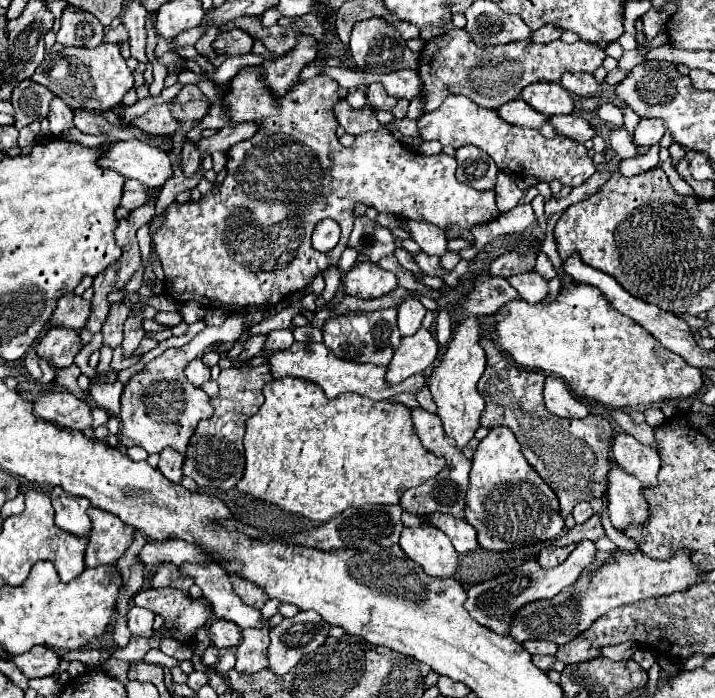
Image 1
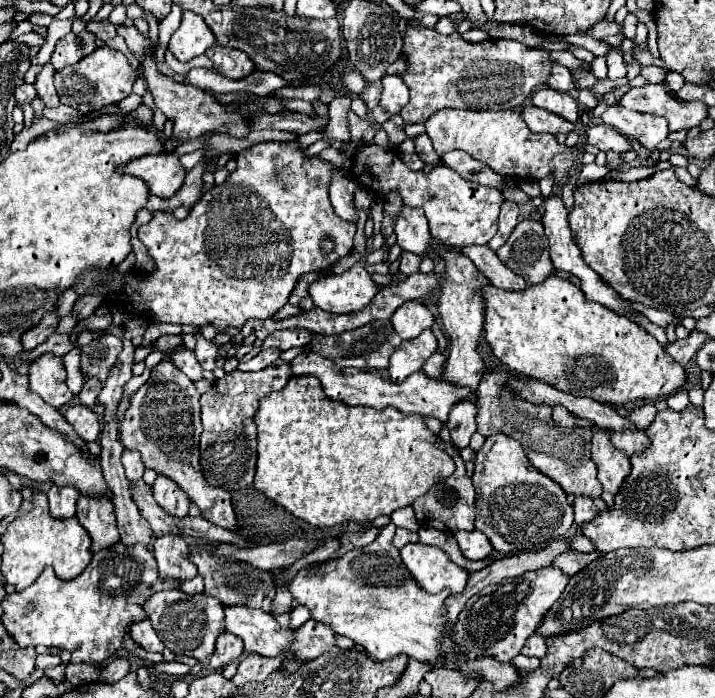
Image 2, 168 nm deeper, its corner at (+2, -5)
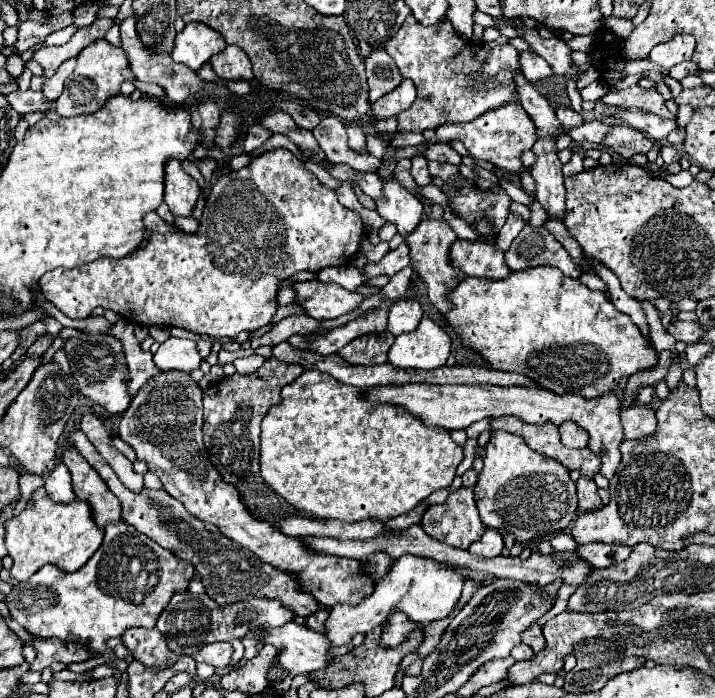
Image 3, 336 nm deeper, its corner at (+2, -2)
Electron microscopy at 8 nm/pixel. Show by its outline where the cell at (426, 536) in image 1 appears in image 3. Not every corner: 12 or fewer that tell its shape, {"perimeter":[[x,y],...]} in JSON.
{"perimeter":[[397,558],[357,606],[335,604],[323,634],[345,646],[393,610],[445,618],[463,576],[433,558]]}

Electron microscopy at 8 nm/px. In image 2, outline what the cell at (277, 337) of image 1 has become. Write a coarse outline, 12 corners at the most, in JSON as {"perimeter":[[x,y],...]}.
{"perimeter":[[263,349],[247,363],[239,363],[241,371],[261,371],[279,355],[279,349]]}

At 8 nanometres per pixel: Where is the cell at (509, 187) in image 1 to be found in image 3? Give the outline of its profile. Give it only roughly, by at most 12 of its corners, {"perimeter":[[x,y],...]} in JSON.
{"perimeter":[[509,214],[497,234],[497,248],[509,250],[525,222]]}

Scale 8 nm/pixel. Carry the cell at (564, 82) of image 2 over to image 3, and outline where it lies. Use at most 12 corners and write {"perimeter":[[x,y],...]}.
{"perimeter":[[521,52],[529,82],[553,76],[551,66],[535,52]]}

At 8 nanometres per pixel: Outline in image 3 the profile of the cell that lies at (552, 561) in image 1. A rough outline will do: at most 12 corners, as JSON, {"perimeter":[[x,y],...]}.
{"perimeter":[[581,544],[575,554],[593,568],[629,556],[631,548]]}

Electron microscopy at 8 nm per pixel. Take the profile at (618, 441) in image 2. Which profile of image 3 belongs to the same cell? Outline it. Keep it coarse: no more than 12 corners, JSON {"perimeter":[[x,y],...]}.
{"perimeter":[[647,406],[621,410],[625,440],[655,432],[655,414]]}

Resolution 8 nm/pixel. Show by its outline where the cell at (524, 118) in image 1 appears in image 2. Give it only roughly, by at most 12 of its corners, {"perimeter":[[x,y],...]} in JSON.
{"perimeter":[[525,107],[523,119],[533,133],[565,133],[575,125],[559,115]]}

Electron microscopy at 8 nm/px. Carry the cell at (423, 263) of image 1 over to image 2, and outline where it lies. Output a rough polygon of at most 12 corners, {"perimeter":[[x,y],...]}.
{"perimeter":[[403,251],[399,271],[413,275],[419,271],[421,255]]}

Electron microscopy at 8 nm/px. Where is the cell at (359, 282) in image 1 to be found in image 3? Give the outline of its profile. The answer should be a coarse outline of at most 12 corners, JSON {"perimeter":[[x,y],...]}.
{"perimeter":[[297,282],[307,316],[327,320],[365,298],[335,282]]}

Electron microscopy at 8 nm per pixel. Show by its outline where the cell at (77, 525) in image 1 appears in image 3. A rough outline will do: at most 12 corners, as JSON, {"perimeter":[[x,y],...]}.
{"perimeter":[[65,464],[49,474],[45,490],[53,502],[75,500]]}

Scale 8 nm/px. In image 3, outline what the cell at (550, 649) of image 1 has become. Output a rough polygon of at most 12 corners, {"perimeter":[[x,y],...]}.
{"perimeter":[[533,624],[523,638],[535,652],[545,648],[539,624]]}

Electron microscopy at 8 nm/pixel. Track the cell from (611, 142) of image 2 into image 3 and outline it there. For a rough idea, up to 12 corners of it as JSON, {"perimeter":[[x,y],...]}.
{"perimeter":[[615,124],[601,142],[623,158],[647,154],[649,142],[635,128]]}

